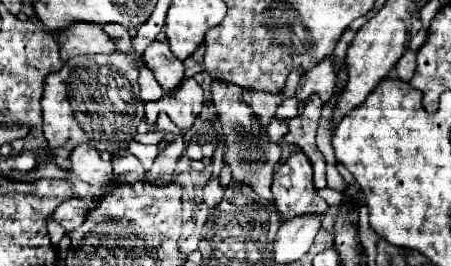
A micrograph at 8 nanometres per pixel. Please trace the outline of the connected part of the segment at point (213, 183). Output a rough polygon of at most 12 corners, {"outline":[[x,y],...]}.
{"outline":[[209,178],[203,186],[203,202],[213,208],[223,198],[223,186]]}

